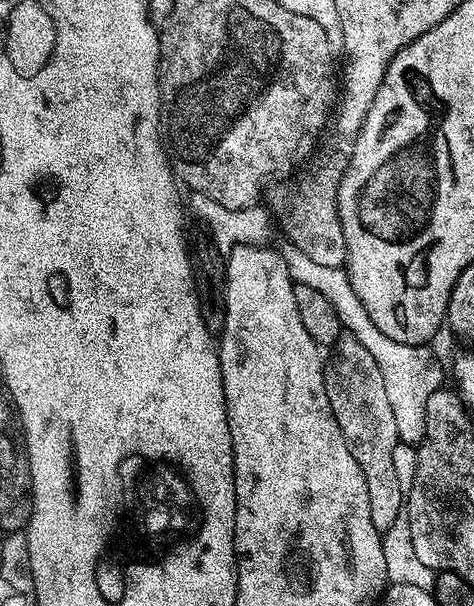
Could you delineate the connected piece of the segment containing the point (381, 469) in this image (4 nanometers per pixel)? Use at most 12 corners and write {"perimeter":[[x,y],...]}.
{"perimeter":[[341,332],[326,399],[380,534],[401,520],[398,427],[370,351]]}

